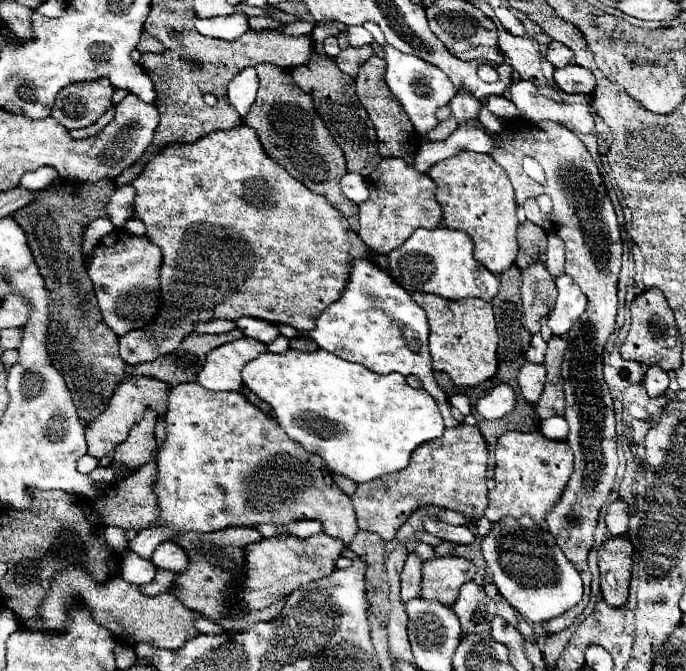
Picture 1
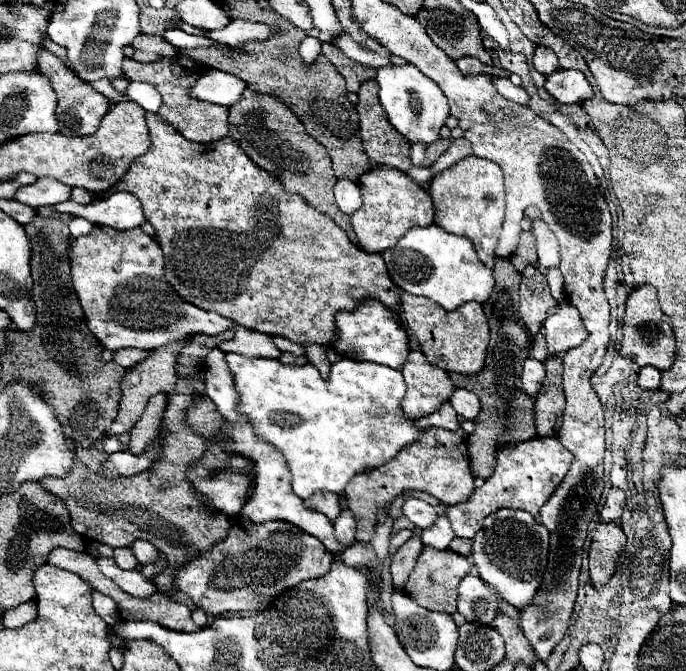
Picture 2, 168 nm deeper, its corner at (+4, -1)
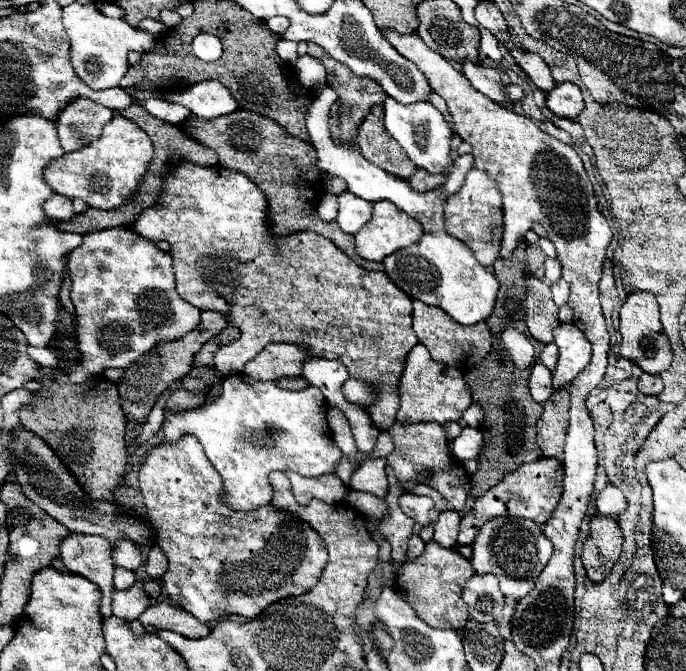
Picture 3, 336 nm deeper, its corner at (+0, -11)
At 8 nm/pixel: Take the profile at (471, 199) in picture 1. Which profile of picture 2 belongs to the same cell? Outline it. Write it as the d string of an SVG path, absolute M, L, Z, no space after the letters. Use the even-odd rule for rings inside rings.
M468 156L464 162L458 162L436 176L430 182L428 192L434 204L434 222L440 224L446 232L470 238L478 258L490 266L496 260L494 248L504 220L504 178L500 166L486 158Z

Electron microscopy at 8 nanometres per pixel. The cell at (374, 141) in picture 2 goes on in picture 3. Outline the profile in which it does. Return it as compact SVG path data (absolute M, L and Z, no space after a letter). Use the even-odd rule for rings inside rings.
M376 104L364 118L358 128L356 140L364 158L368 158L382 170L404 180L408 180L408 176L412 176L412 172L416 170L412 160L408 160L408 154L400 148L400 144L392 140L392 136L388 136L388 130L384 128L384 108L380 104Z

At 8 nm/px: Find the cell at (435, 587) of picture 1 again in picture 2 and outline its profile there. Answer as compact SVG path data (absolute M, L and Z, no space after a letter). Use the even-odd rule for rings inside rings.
M424 546L414 570L410 572L410 576L406 580L404 594L408 594L422 608L454 614L456 612L456 598L458 598L458 584L470 572L472 572L472 562L466 556L456 554L452 550L436 550L436 548Z

